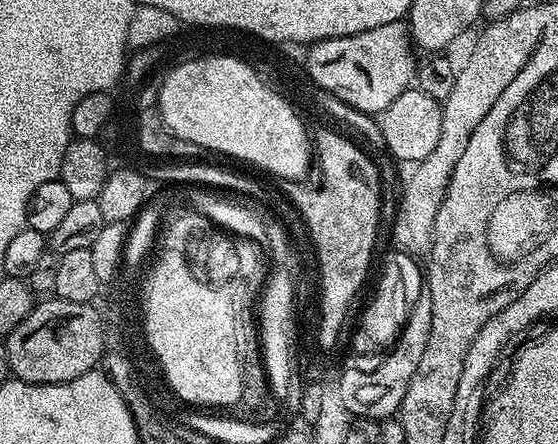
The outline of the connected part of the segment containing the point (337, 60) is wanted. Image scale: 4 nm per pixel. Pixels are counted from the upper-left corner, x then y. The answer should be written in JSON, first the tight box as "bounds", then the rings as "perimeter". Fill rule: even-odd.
{"bounds":[303,19,415,113],"perimeter":[[[400,19],[356,35],[321,39],[308,51],[309,56],[303,63],[308,77],[355,110],[368,113],[385,111],[399,93],[410,90],[415,79],[415,48],[408,26]]]}

